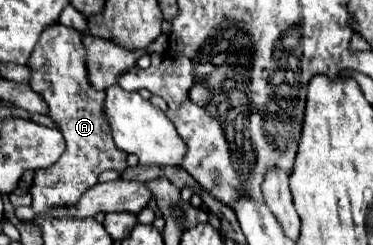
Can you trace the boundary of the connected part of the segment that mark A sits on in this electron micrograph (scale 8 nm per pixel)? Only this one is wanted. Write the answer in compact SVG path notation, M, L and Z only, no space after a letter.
M49 26L41 34L27 62L31 70L31 88L49 104L49 116L59 124L67 142L65 152L53 166L35 170L35 180L31 186L31 206L39 210L39 214L43 214L43 210L49 210L51 206L75 204L77 198L83 196L83 192L97 184L101 172L127 168L127 154L119 150L111 138L111 128L103 110L105 92L91 88L87 82L87 68L83 66L85 50L81 38L83 36L77 30L71 30L67 26Z

